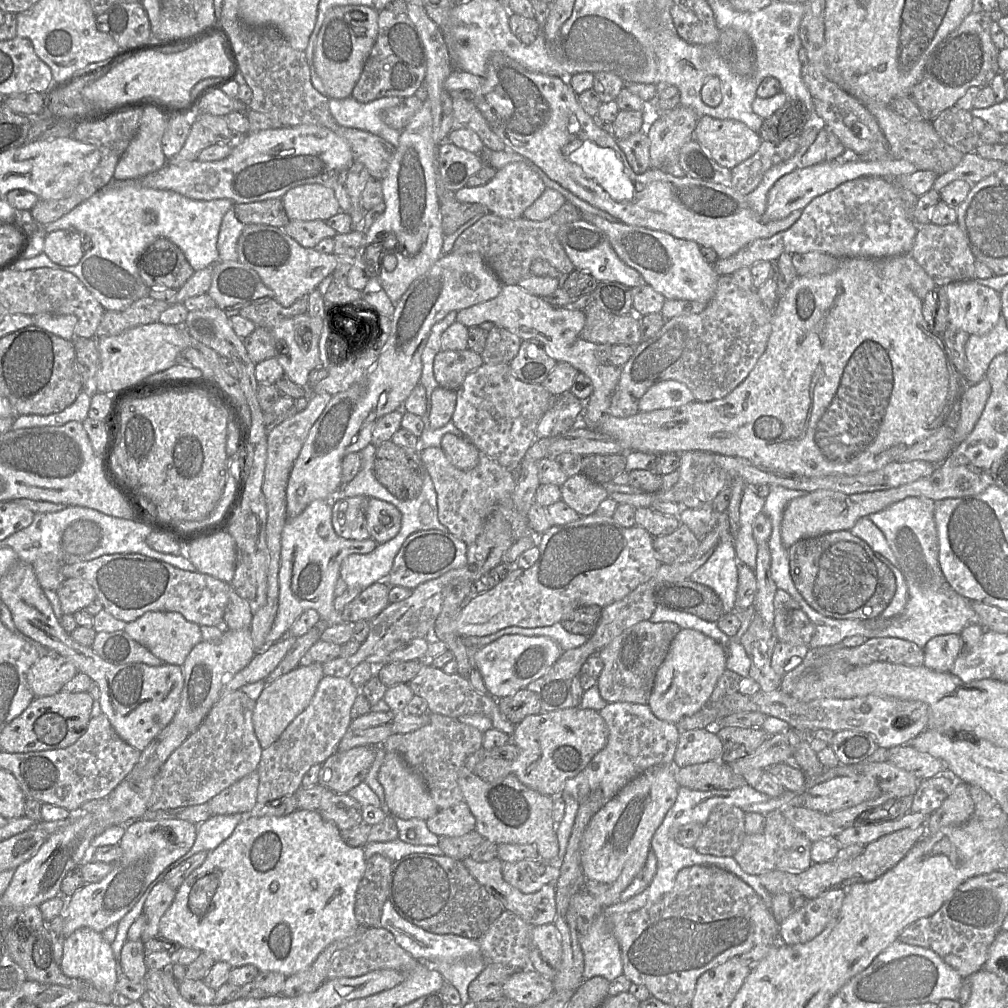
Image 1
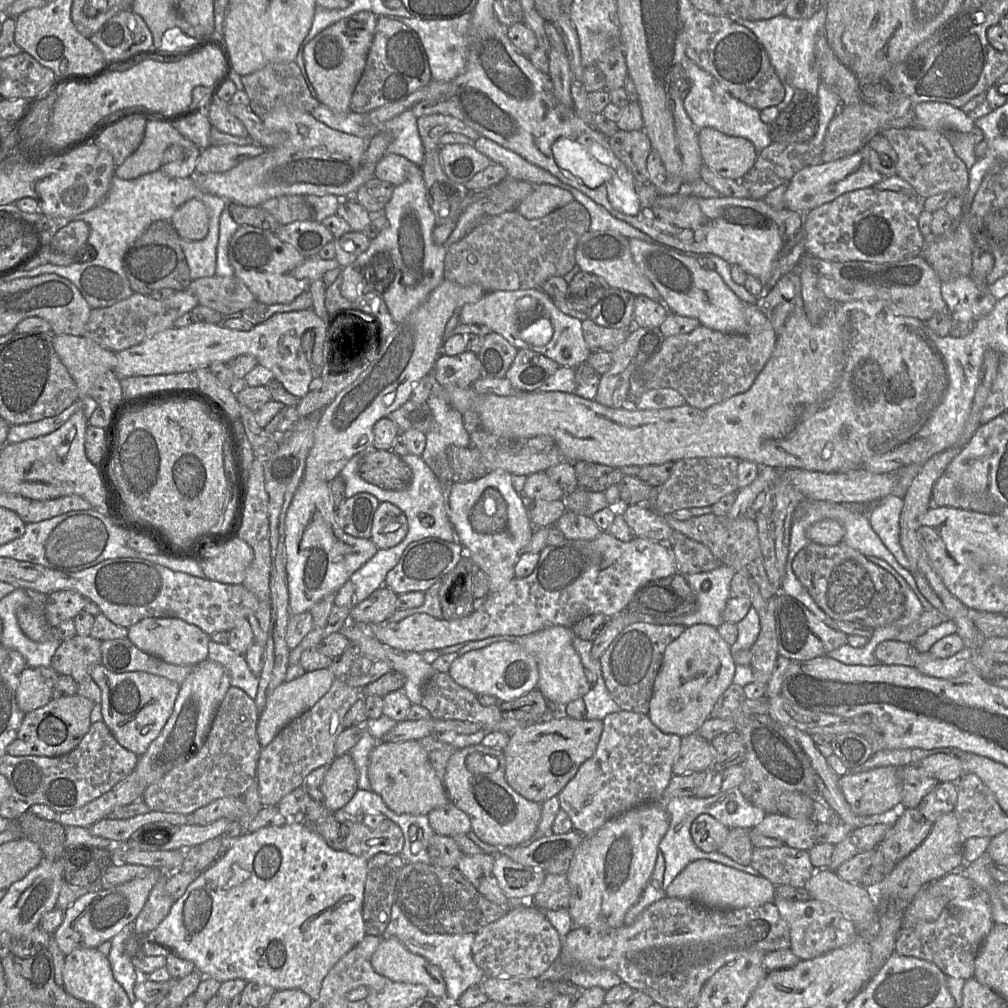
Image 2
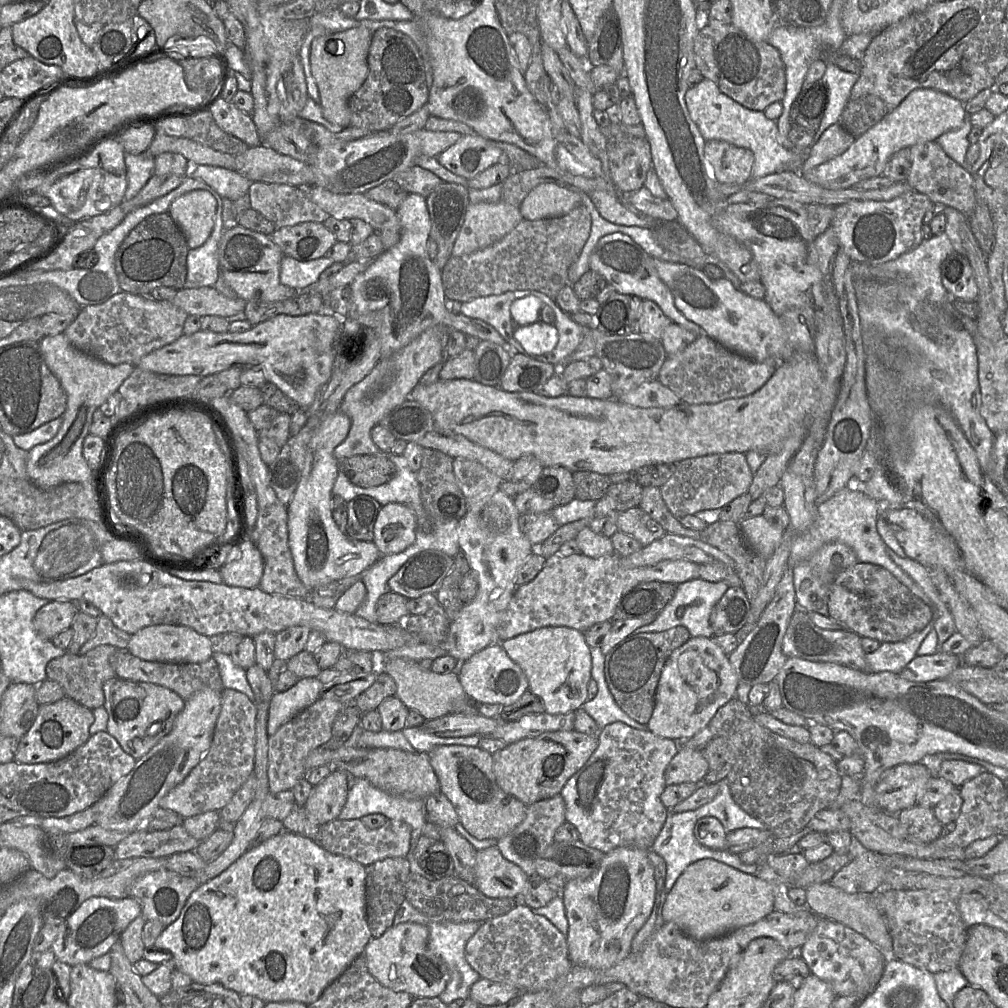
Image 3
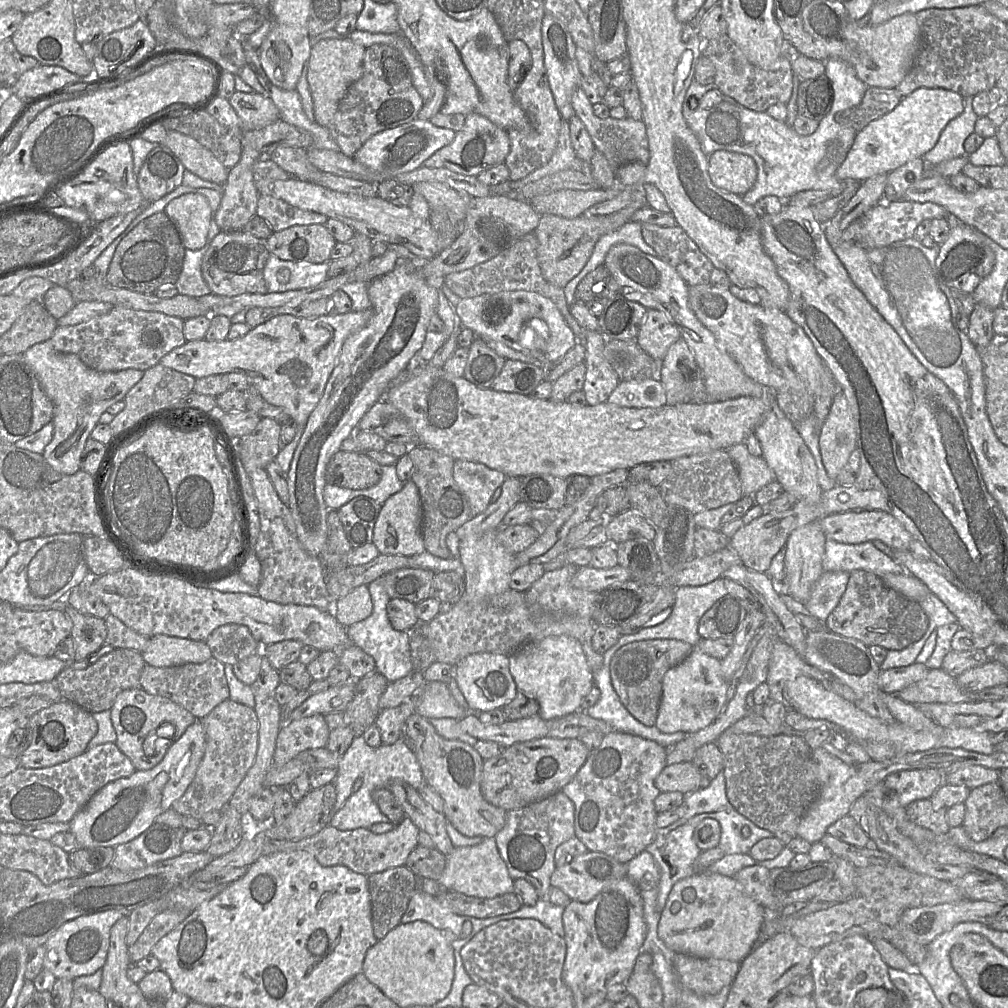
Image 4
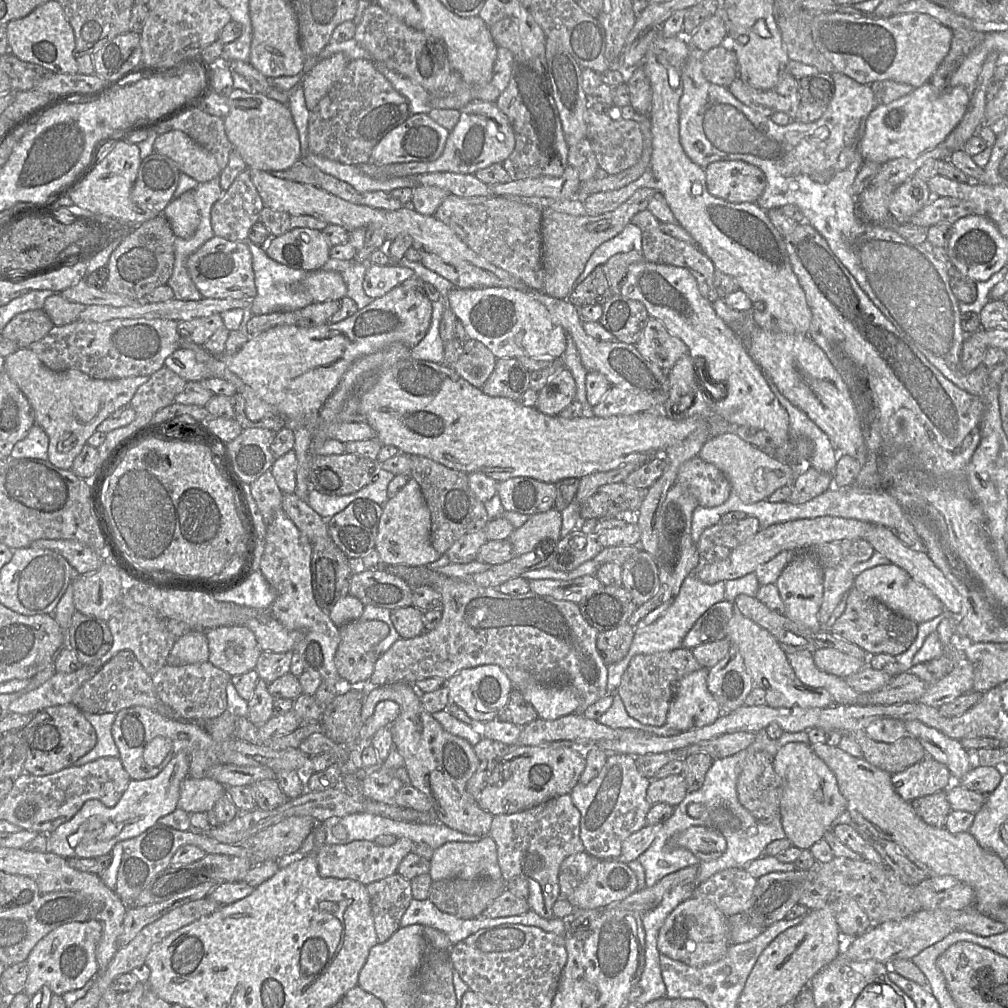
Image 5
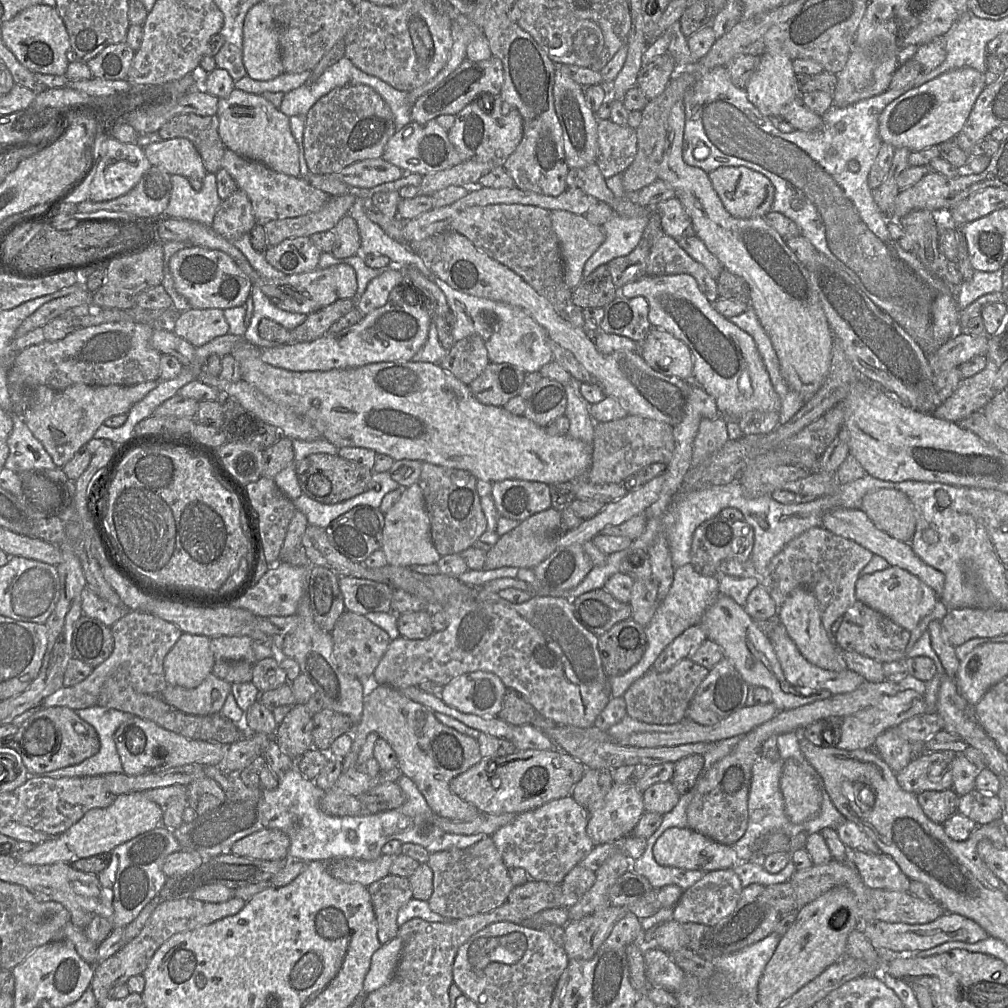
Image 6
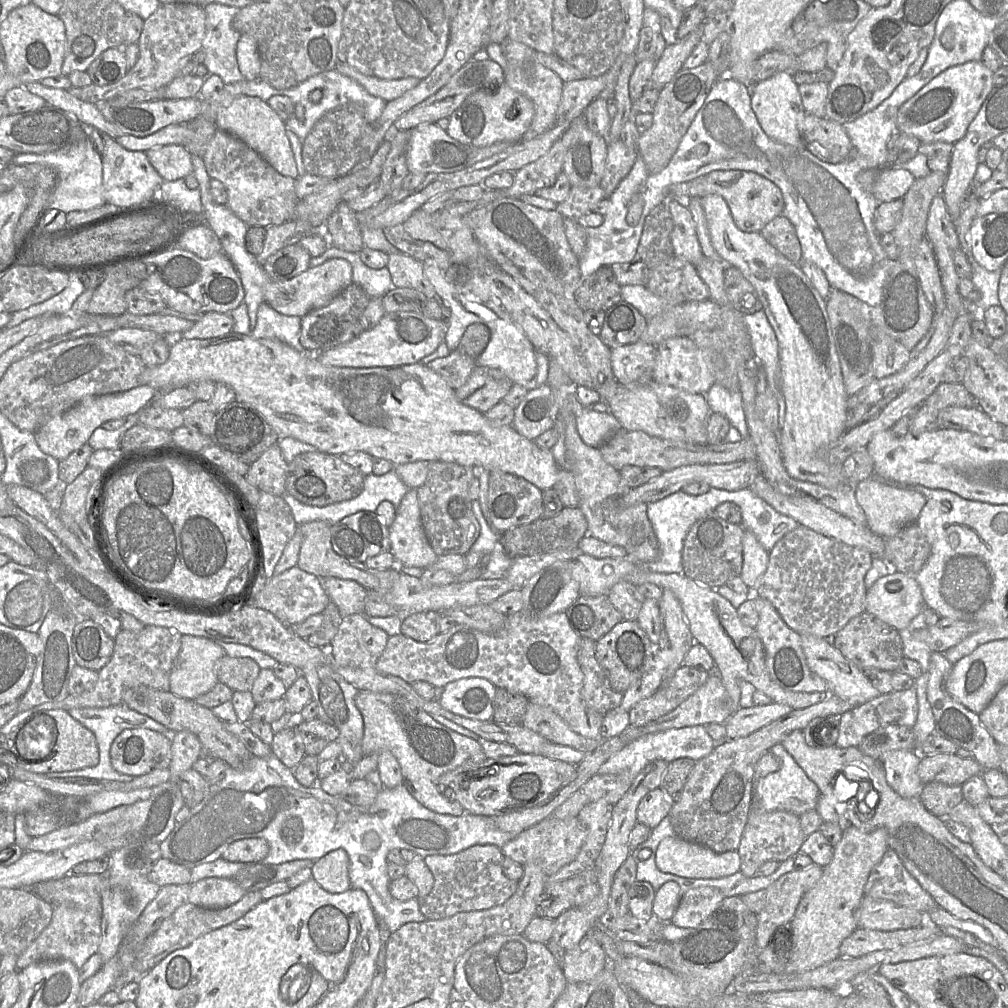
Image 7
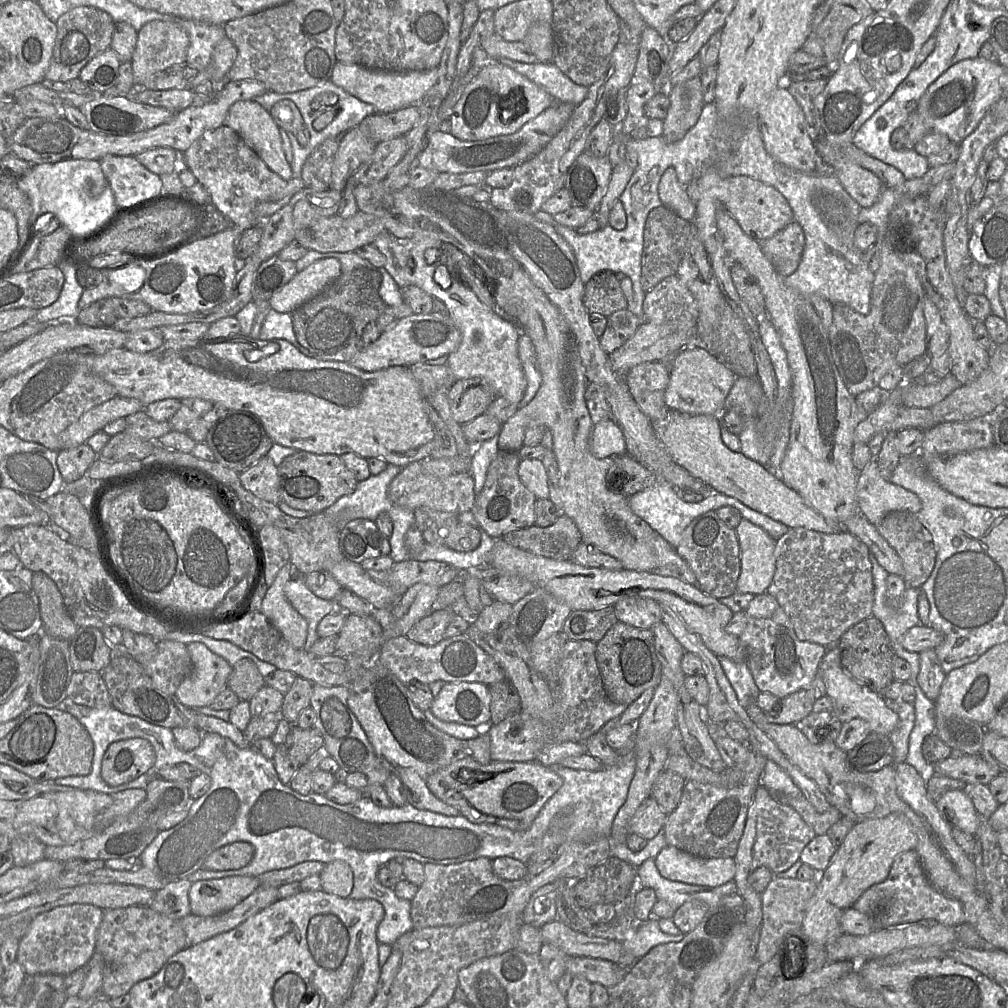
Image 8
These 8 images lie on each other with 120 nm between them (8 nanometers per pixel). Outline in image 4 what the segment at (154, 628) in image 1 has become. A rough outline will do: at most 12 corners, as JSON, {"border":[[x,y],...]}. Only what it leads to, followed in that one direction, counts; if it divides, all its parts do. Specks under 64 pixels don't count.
{"border":[[163,634],[141,654],[154,667],[200,664],[205,641]]}

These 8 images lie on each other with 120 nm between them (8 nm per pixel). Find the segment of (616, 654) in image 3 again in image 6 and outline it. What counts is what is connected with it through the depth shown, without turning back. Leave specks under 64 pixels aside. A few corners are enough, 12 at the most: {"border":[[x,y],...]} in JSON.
{"border":[[684,658],[624,693],[628,716],[677,724],[709,670]]}

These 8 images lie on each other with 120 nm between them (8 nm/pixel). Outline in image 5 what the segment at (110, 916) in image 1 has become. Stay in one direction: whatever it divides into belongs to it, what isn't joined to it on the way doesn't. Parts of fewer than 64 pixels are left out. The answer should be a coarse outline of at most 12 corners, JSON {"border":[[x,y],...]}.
{"border":[[98,920],[51,931],[25,960],[23,992],[82,988],[99,974]]}

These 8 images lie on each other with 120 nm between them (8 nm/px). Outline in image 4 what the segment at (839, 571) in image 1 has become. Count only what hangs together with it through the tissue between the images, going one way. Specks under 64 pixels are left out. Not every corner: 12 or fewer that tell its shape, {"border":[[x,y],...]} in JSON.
{"border":[[856,570],[825,627],[902,650],[929,625],[920,603]]}

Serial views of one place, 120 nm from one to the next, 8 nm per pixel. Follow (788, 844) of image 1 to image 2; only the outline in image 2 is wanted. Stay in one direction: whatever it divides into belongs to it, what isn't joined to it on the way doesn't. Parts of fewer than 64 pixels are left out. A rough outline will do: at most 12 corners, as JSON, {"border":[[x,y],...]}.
{"border":[[755,848],[750,864],[775,886],[805,887],[809,852]]}

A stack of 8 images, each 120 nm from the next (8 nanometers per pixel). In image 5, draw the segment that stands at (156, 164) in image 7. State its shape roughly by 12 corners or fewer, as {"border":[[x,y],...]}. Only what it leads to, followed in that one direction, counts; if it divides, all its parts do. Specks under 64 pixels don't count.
{"border":[[180,130],[154,152],[199,183],[222,172],[214,155]]}

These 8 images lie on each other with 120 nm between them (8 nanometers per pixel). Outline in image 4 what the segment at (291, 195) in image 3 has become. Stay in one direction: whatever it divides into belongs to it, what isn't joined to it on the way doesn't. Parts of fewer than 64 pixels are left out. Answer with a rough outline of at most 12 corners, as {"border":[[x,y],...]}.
{"border":[[262,194],[256,214],[274,232],[325,225],[323,214]]}

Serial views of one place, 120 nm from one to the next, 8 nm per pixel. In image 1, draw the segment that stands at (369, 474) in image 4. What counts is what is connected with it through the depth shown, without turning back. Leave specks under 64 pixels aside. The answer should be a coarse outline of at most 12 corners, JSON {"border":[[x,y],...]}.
{"border":[[376,447],[375,478],[397,499],[417,498],[419,451]]}

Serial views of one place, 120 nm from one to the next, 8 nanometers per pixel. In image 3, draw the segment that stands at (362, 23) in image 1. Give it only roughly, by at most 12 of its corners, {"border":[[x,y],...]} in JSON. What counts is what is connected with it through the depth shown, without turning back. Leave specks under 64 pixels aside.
{"border":[[365,27],[316,37],[309,61],[323,116],[350,125],[368,76]]}

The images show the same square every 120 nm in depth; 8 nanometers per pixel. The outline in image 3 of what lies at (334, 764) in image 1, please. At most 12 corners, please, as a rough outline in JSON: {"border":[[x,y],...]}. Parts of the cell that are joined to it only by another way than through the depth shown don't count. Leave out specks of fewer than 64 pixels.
{"border":[[340,769],[313,786],[304,809],[322,826],[338,818],[349,791]]}

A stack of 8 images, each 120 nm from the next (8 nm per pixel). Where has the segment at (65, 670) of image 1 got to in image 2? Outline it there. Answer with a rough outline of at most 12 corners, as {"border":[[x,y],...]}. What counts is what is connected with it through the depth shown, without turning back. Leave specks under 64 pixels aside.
{"border":[[26,667],[16,700],[27,714],[45,706],[59,674],[51,667]]}

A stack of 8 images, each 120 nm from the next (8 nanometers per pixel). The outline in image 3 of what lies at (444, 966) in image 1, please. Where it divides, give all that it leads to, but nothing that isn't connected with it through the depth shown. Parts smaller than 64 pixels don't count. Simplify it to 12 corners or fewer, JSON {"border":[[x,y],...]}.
{"border":[[406,899],[394,925],[428,928],[428,948],[448,967],[438,996],[446,1005],[469,997],[481,976],[465,946],[483,922],[435,922]]}

